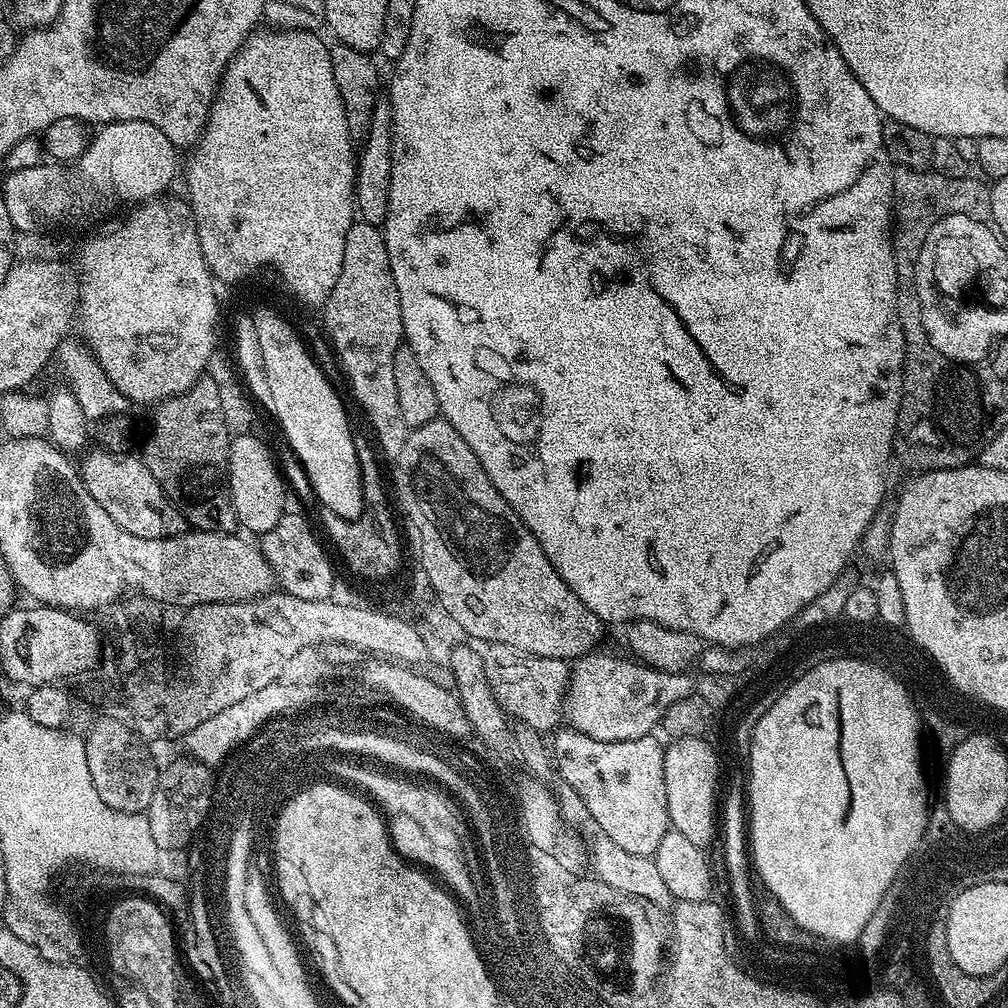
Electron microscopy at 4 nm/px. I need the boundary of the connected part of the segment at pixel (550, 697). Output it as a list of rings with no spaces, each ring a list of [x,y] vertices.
[[[488,644],[483,653],[490,690],[509,717],[541,734],[551,733],[561,723],[559,720],[562,720],[564,702],[568,695],[569,661],[542,658],[526,650],[518,650],[518,646],[505,644]]]

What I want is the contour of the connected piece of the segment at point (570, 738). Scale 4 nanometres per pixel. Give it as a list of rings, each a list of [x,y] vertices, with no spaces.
[[[571,726],[561,727],[552,738],[550,752],[554,757],[555,771],[558,774],[560,771],[561,781],[581,796],[590,820],[597,824],[596,828],[609,835],[615,845],[622,846],[629,854],[655,857],[658,842],[662,842],[664,835],[670,831],[664,777],[665,745],[659,744],[655,735],[626,742],[598,742],[598,738],[590,738]]]

